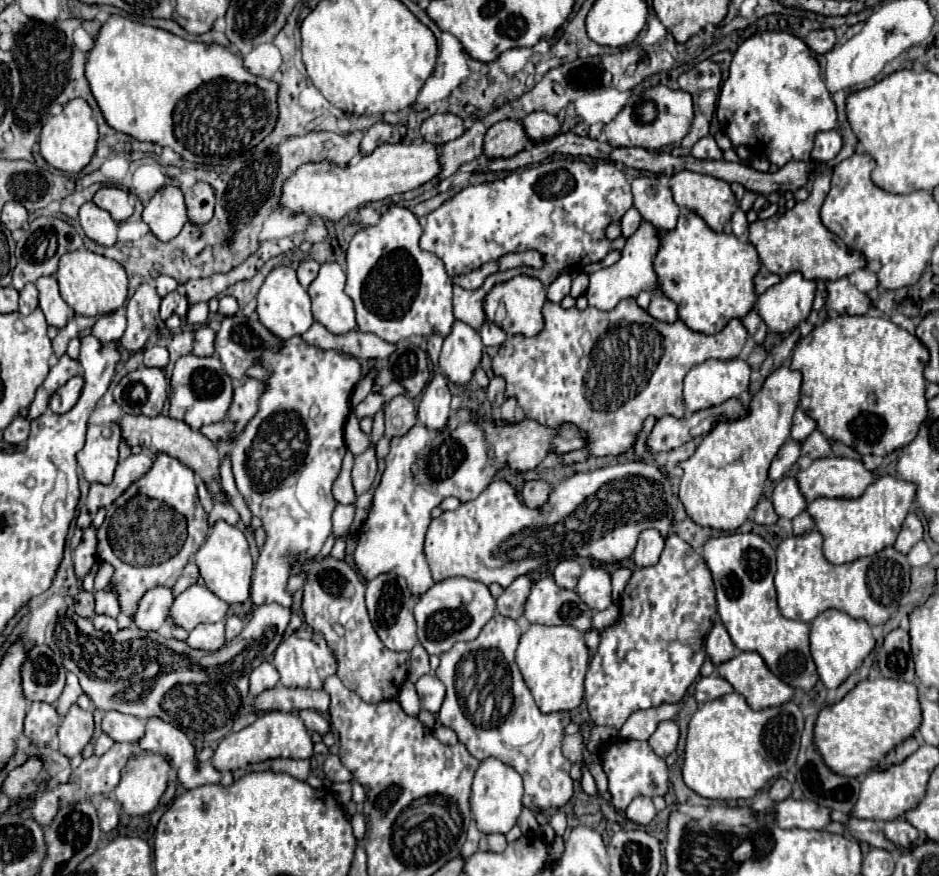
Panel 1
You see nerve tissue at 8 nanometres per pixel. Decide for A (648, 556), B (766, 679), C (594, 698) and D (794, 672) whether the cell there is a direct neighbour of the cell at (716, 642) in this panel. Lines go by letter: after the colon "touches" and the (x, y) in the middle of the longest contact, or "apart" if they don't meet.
A: apart
B: touches (727, 660)
C: touches (705, 640)
D: touches (728, 635)

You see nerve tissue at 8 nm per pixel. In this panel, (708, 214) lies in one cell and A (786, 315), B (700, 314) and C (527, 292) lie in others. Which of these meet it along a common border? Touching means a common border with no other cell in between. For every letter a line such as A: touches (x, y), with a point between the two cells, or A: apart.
A: apart
B: touches (702, 220)
C: apart

